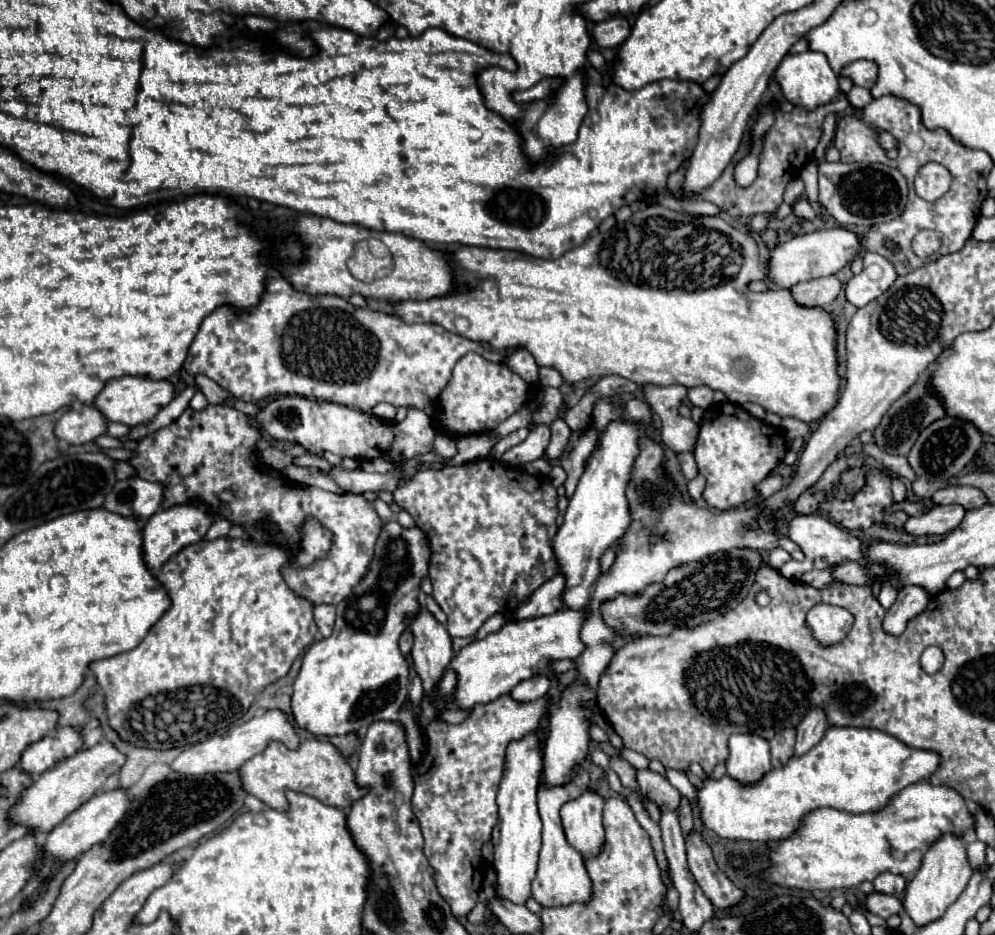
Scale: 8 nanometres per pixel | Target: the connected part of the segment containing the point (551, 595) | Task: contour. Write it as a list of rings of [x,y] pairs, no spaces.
[[[556,575],[554,579],[546,581],[544,585],[540,585],[528,601],[524,601],[516,613],[514,619],[516,621],[524,621],[524,619],[534,619],[534,617],[544,617],[544,615],[552,615],[560,609],[562,605],[562,589],[564,589],[564,577]]]

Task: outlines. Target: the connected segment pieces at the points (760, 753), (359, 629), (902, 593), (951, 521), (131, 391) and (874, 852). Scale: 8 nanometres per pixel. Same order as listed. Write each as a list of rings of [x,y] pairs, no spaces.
[[[732,735],[726,773],[742,783],[754,783],[772,769],[768,741],[760,735]]]
[[[396,521],[384,523],[374,561],[366,573],[366,577],[352,589],[346,601],[336,605],[336,625],[328,639],[316,641],[304,653],[302,667],[298,677],[294,679],[294,693],[292,693],[292,715],[300,729],[310,731],[312,735],[348,735],[348,733],[364,733],[368,725],[374,721],[394,721],[398,723],[408,741],[410,757],[416,765],[422,758],[422,751],[426,747],[424,731],[414,723],[410,711],[400,711],[404,701],[408,699],[408,663],[398,649],[398,637],[406,629],[404,619],[408,615],[418,613],[418,591],[420,581],[428,575],[428,559],[430,559],[430,545],[422,529],[404,529]]]
[[[914,587],[900,589],[896,603],[884,615],[884,621],[882,621],[884,631],[894,637],[902,635],[906,629],[906,623],[916,615],[920,615],[926,609],[928,601],[930,601],[930,595],[922,593],[922,589],[914,589]]]
[[[934,505],[926,515],[910,517],[904,523],[904,531],[920,537],[920,535],[946,535],[950,529],[958,527],[966,509],[962,505]]]
[[[120,377],[120,379],[110,379],[104,385],[104,389],[92,401],[92,407],[98,409],[106,417],[106,421],[134,427],[156,417],[156,413],[172,399],[174,399],[174,387],[170,381],[150,381],[146,377]]]
[[[918,781],[908,787],[904,787],[900,793],[896,793],[884,809],[878,813],[846,813],[830,807],[814,809],[808,815],[802,817],[800,827],[782,841],[776,841],[764,849],[764,853],[772,859],[772,865],[764,871],[764,879],[772,881],[776,885],[794,887],[794,889],[850,889],[858,887],[862,881],[874,881],[884,871],[908,875],[916,873],[922,865],[922,857],[926,849],[940,839],[944,833],[964,833],[974,825],[974,817],[968,811],[962,795],[950,787],[944,785],[930,785],[928,781]]]

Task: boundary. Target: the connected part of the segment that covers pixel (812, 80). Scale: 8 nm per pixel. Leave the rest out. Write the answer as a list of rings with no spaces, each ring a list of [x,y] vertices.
[[[804,51],[804,53],[798,53],[798,55],[786,55],[782,59],[780,67],[776,69],[774,79],[780,83],[780,89],[782,89],[784,97],[792,105],[796,105],[800,109],[806,109],[806,111],[812,111],[812,109],[816,109],[820,105],[832,103],[842,93],[840,87],[838,87],[838,77],[830,69],[830,65],[826,61],[826,55],[814,53],[814,51]]]

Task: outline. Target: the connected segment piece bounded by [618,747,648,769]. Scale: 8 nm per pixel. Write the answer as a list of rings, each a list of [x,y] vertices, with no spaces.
[[[622,747],[618,753],[620,753],[630,765],[634,765],[636,769],[646,769],[646,767],[648,767],[648,759],[646,759],[642,753],[636,753],[636,751],[626,749],[626,747]]]

